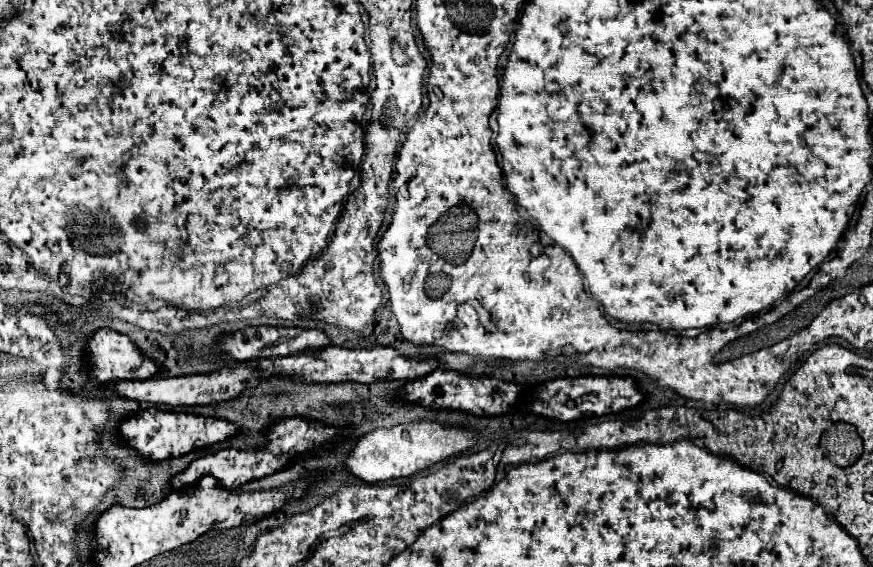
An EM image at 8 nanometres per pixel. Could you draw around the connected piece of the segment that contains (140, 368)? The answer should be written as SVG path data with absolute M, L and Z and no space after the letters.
M101 328L89 340L89 354L91 354L91 376L99 382L121 382L121 380L147 380L159 372L159 366L145 356L137 344L119 332Z

